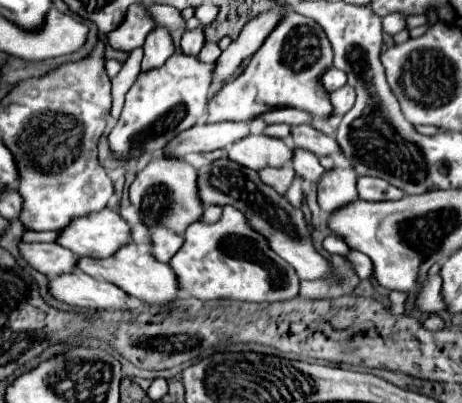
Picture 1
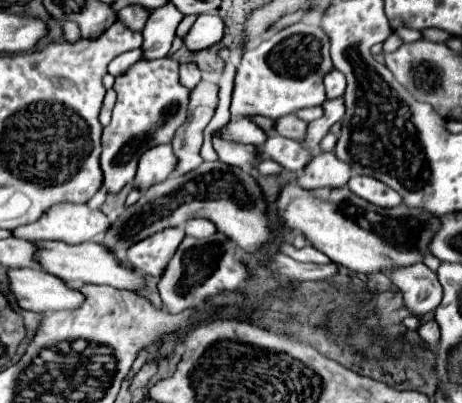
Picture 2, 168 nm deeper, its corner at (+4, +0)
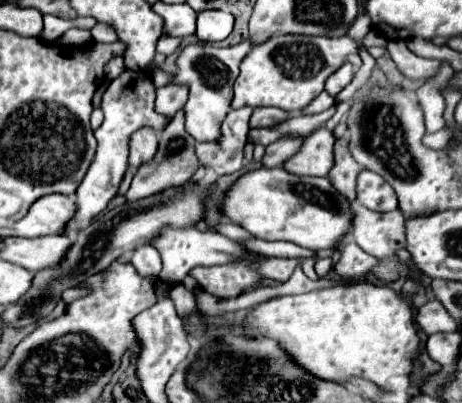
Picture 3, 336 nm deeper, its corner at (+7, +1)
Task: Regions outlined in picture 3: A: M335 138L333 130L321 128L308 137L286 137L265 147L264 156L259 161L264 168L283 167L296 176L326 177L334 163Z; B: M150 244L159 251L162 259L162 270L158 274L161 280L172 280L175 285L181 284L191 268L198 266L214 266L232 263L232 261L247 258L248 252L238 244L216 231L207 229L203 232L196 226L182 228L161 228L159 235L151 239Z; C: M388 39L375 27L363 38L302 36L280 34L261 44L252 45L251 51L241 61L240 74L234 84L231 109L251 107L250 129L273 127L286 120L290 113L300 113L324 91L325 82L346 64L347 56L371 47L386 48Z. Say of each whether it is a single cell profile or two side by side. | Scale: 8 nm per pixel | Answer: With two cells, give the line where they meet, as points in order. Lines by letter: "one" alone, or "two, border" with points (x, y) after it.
A: two, border (303, 138), (298, 150), (282, 166)
B: one
C: two, border (253, 109), (258, 106), (275, 106), (289, 113)

